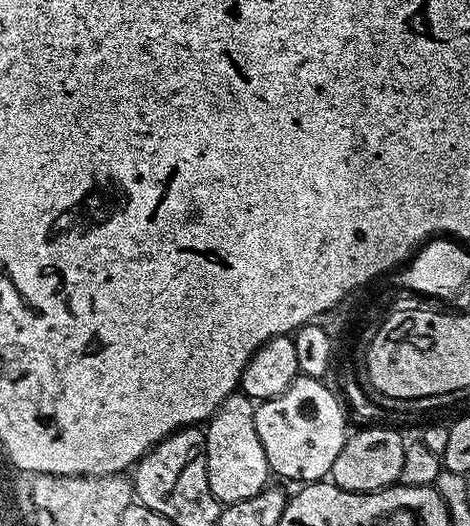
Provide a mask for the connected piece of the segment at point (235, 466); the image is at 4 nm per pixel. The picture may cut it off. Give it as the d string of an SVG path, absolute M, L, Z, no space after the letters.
M238 390L221 403L204 433L207 478L211 494L222 506L255 498L267 487L271 473L267 454L263 454L263 442L259 442L259 433L255 431L255 404L244 392Z

